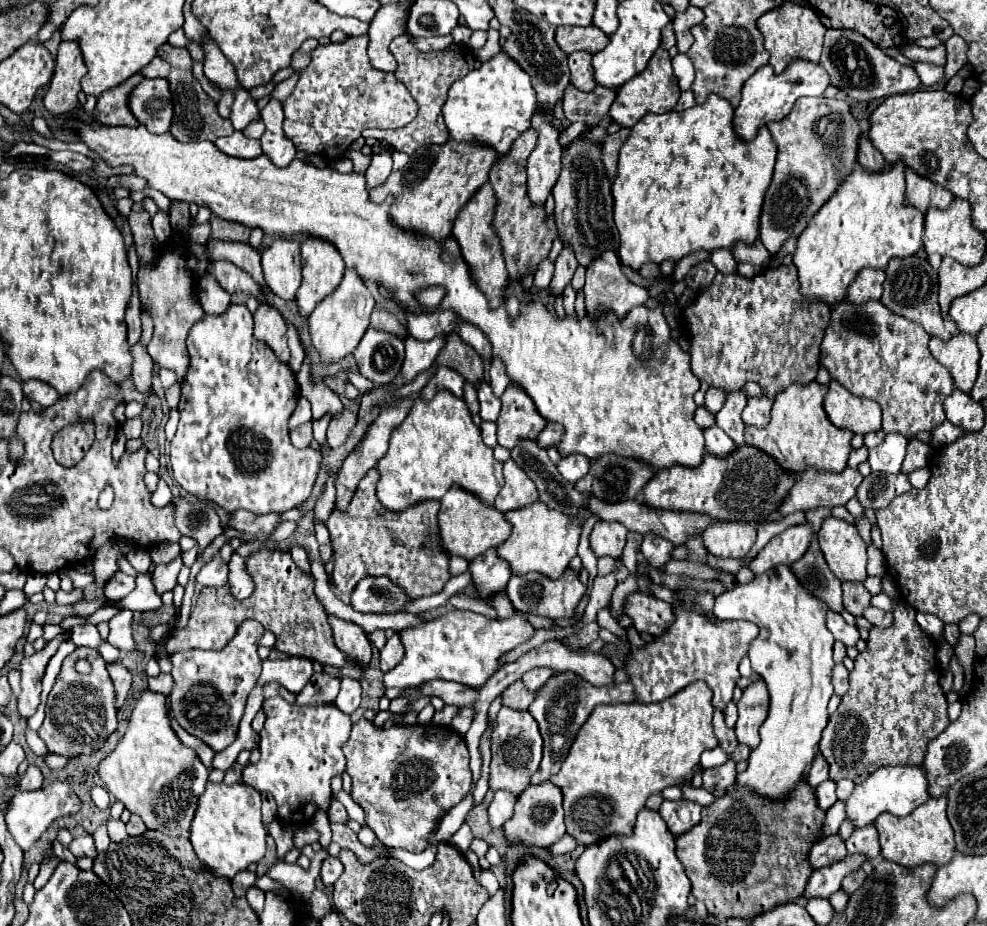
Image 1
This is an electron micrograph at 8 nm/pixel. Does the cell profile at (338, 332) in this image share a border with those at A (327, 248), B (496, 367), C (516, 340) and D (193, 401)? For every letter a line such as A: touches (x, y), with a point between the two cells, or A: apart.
A: touches (329, 293)
B: apart
C: touches (355, 270)
D: apart

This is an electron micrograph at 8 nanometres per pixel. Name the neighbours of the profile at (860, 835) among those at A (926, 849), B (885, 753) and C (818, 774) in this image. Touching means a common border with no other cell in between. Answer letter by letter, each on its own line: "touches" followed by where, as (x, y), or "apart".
A: touches (878, 836)
B: apart
C: apart

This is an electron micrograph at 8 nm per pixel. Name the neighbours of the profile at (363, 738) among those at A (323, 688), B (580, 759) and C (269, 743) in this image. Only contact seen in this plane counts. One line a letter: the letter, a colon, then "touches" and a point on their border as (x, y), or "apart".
A: apart
B: apart
C: touches (342, 747)

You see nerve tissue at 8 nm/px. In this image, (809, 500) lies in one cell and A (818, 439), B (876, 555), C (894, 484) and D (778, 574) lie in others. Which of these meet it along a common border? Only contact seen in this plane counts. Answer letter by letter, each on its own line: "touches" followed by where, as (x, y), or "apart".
A: touches (822, 469)
B: apart
C: touches (858, 486)
D: apart

